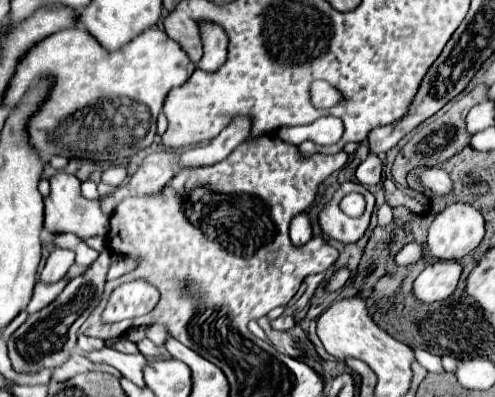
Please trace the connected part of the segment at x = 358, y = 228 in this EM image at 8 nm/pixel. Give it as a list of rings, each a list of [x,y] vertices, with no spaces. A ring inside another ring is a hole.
[[[343,183],[337,189],[331,203],[321,211],[319,225],[321,225],[323,233],[327,237],[331,237],[331,239],[345,241],[345,243],[357,243],[363,237],[363,233],[367,231],[367,227],[369,227],[369,217],[371,217],[373,205],[375,205],[375,197],[367,191],[367,187],[363,187],[359,183]],[[351,191],[361,193],[365,197],[365,201],[367,201],[365,213],[361,217],[349,217],[339,209],[339,201]]]

